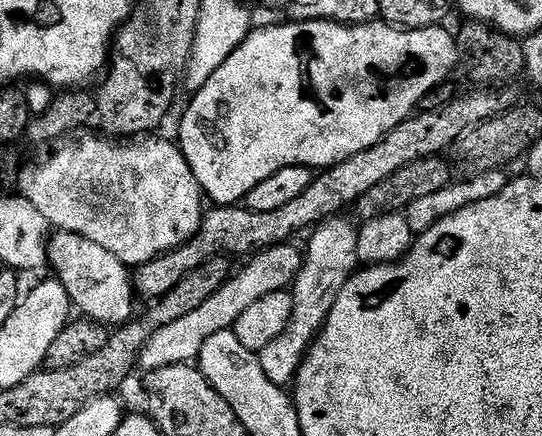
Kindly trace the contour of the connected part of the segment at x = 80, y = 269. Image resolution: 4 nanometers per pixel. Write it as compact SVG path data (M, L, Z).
M56 231L51 234L47 246L47 264L50 269L52 265L56 272L53 273L55 280L60 281L62 287L66 287L73 306L79 312L81 309L85 318L99 321L105 327L119 327L133 320L134 290L129 266L110 255L106 247L98 247L98 243L90 243L90 239L82 235Z

